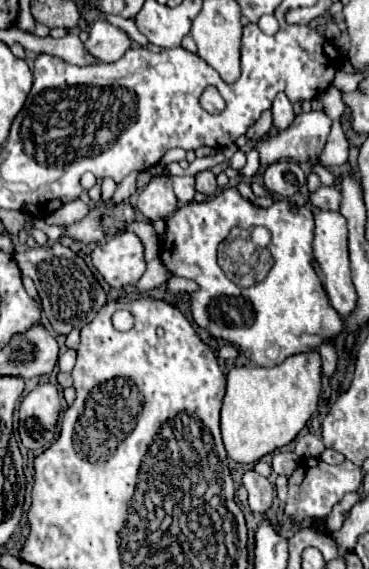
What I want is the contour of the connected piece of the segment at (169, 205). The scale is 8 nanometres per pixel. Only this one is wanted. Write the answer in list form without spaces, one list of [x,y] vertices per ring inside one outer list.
[[[169,176],[151,178],[151,182],[141,190],[137,198],[137,210],[151,222],[159,218],[169,218],[177,210],[177,198],[173,194],[171,178]]]

